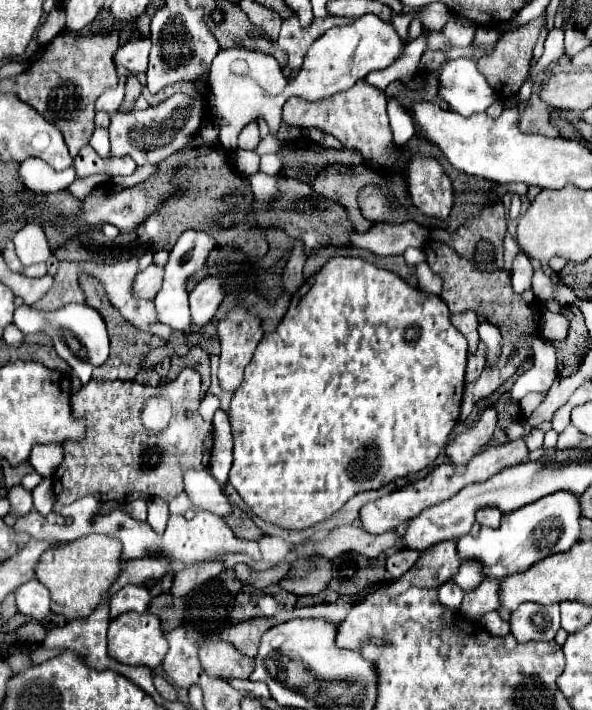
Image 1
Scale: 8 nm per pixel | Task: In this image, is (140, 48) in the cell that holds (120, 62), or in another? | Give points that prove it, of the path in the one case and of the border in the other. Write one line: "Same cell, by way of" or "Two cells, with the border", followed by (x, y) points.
Same cell, by way of (120, 61)

